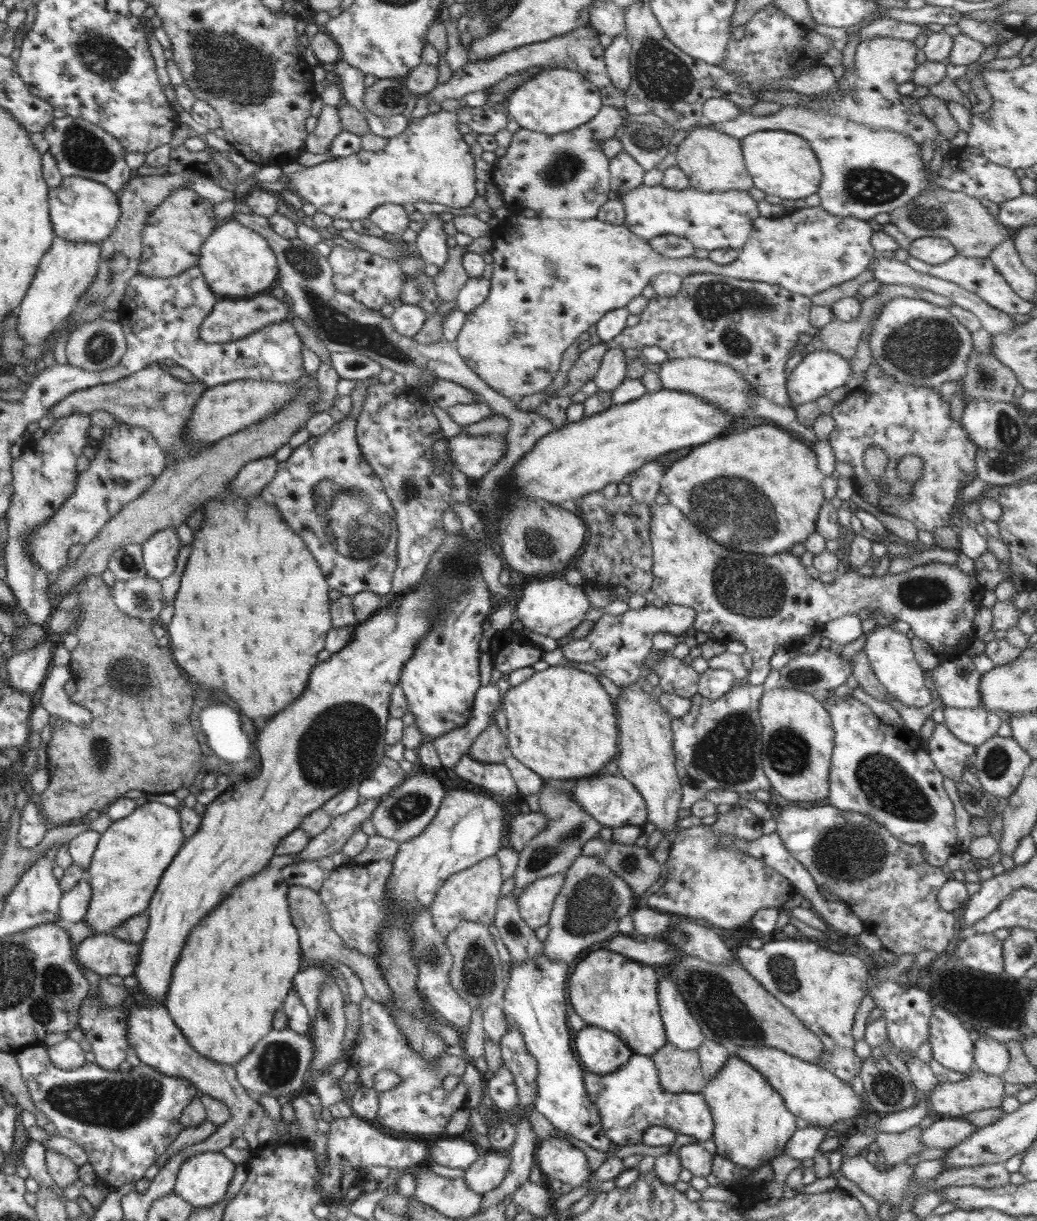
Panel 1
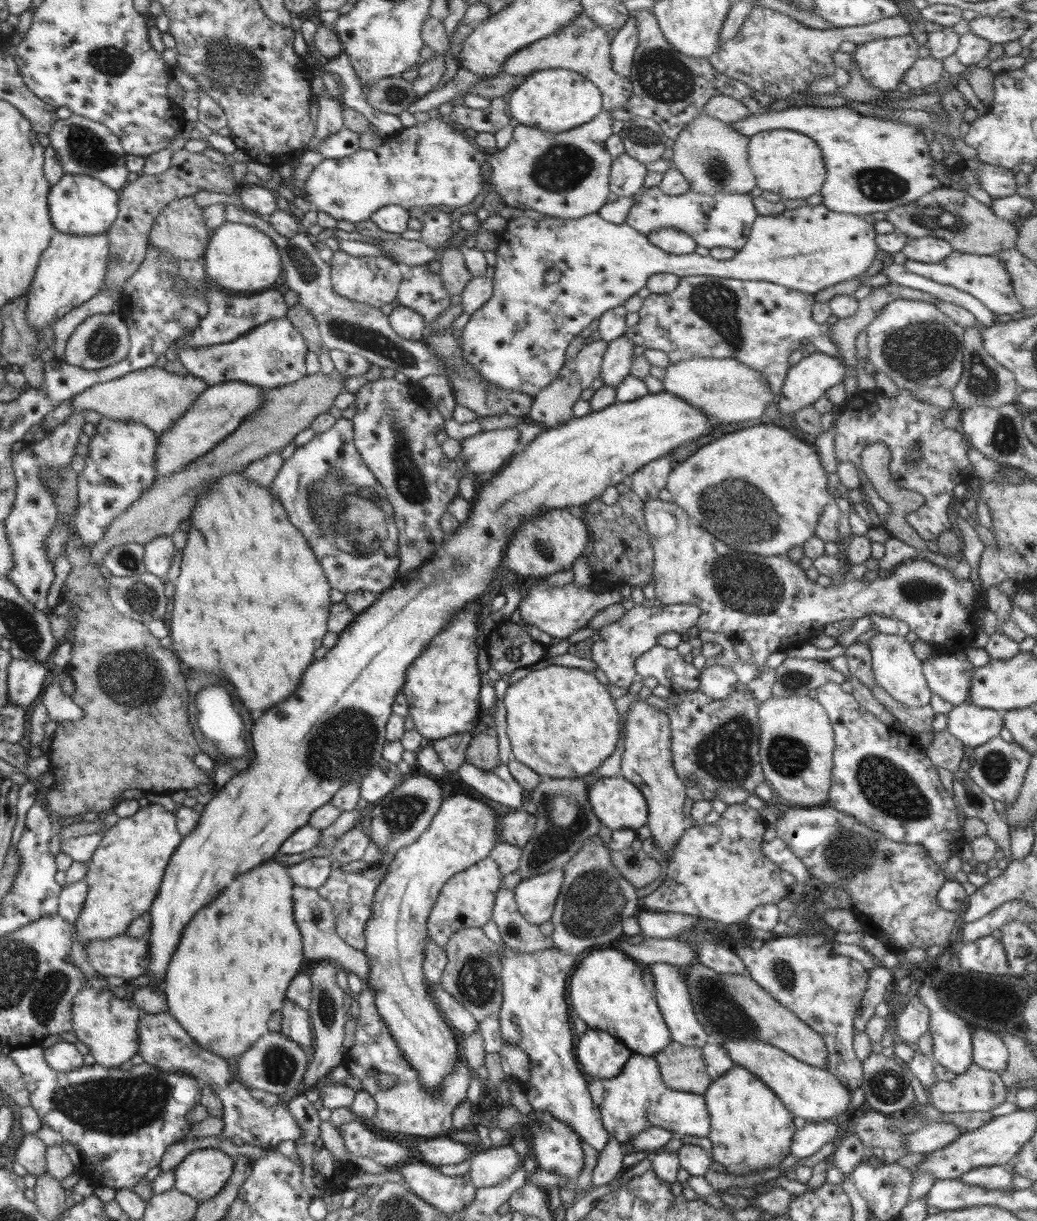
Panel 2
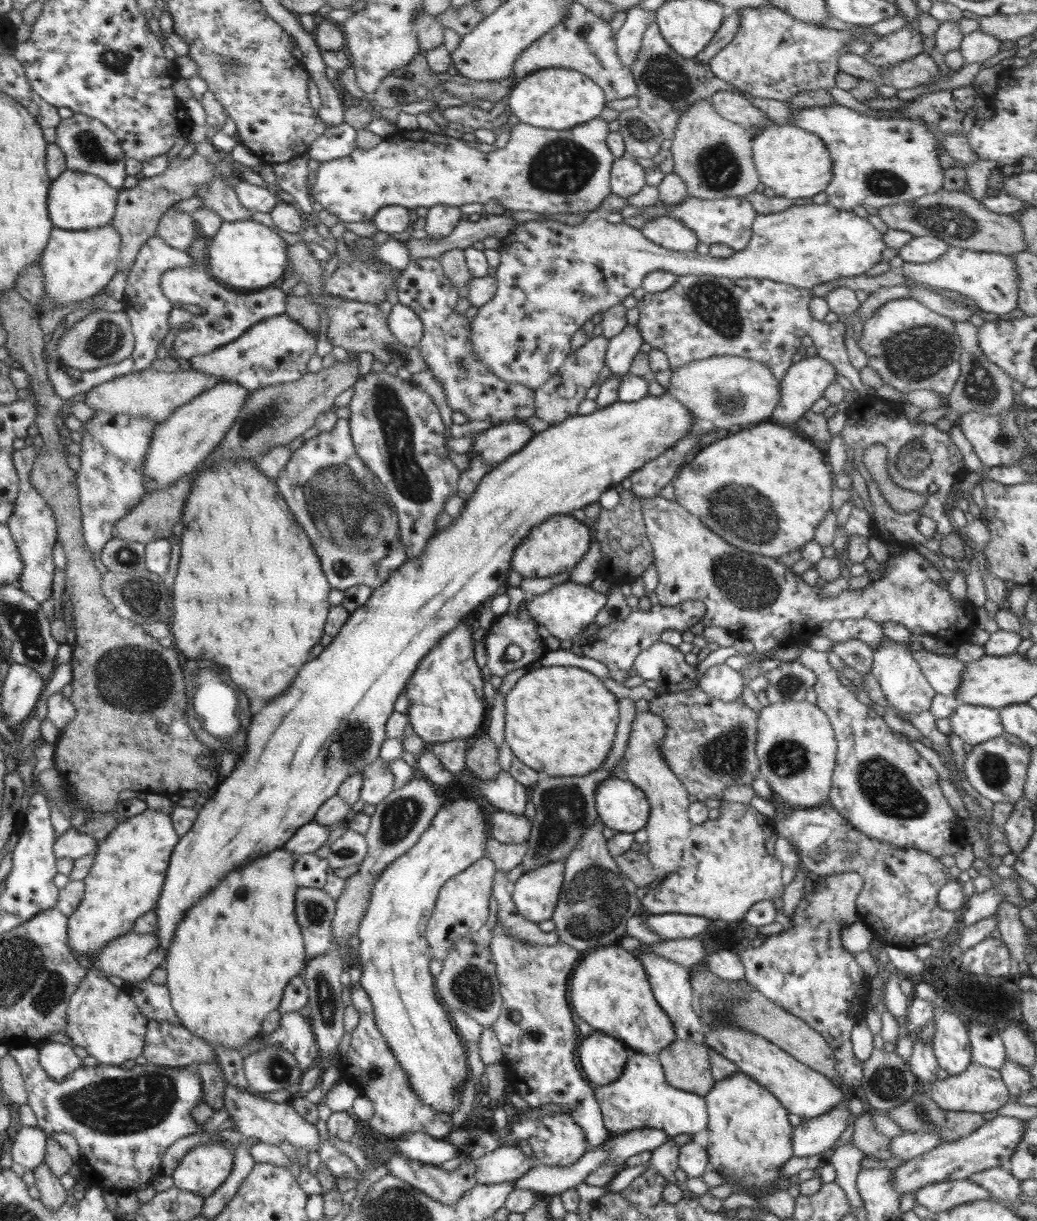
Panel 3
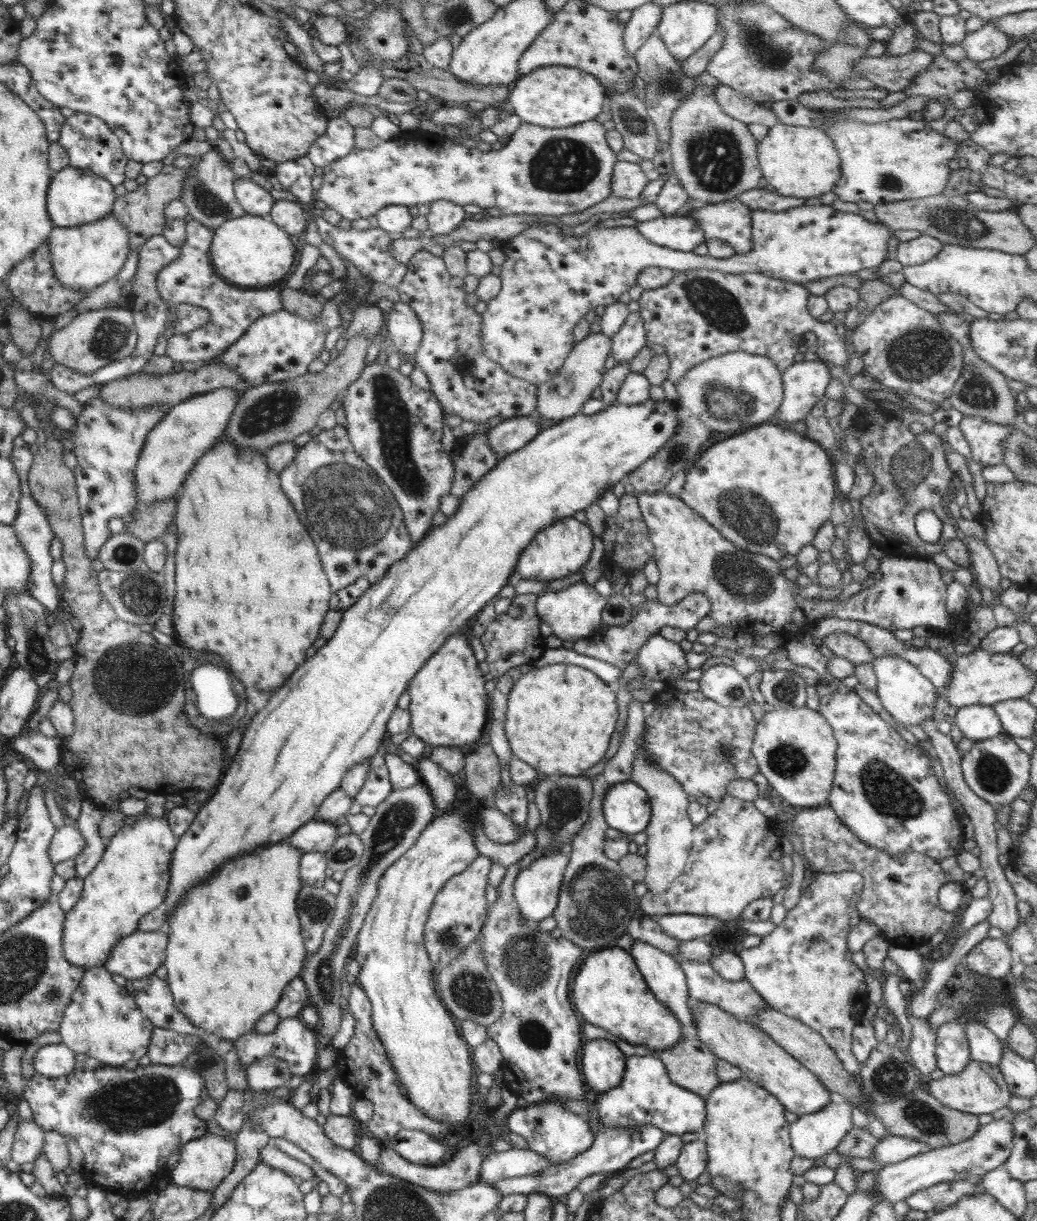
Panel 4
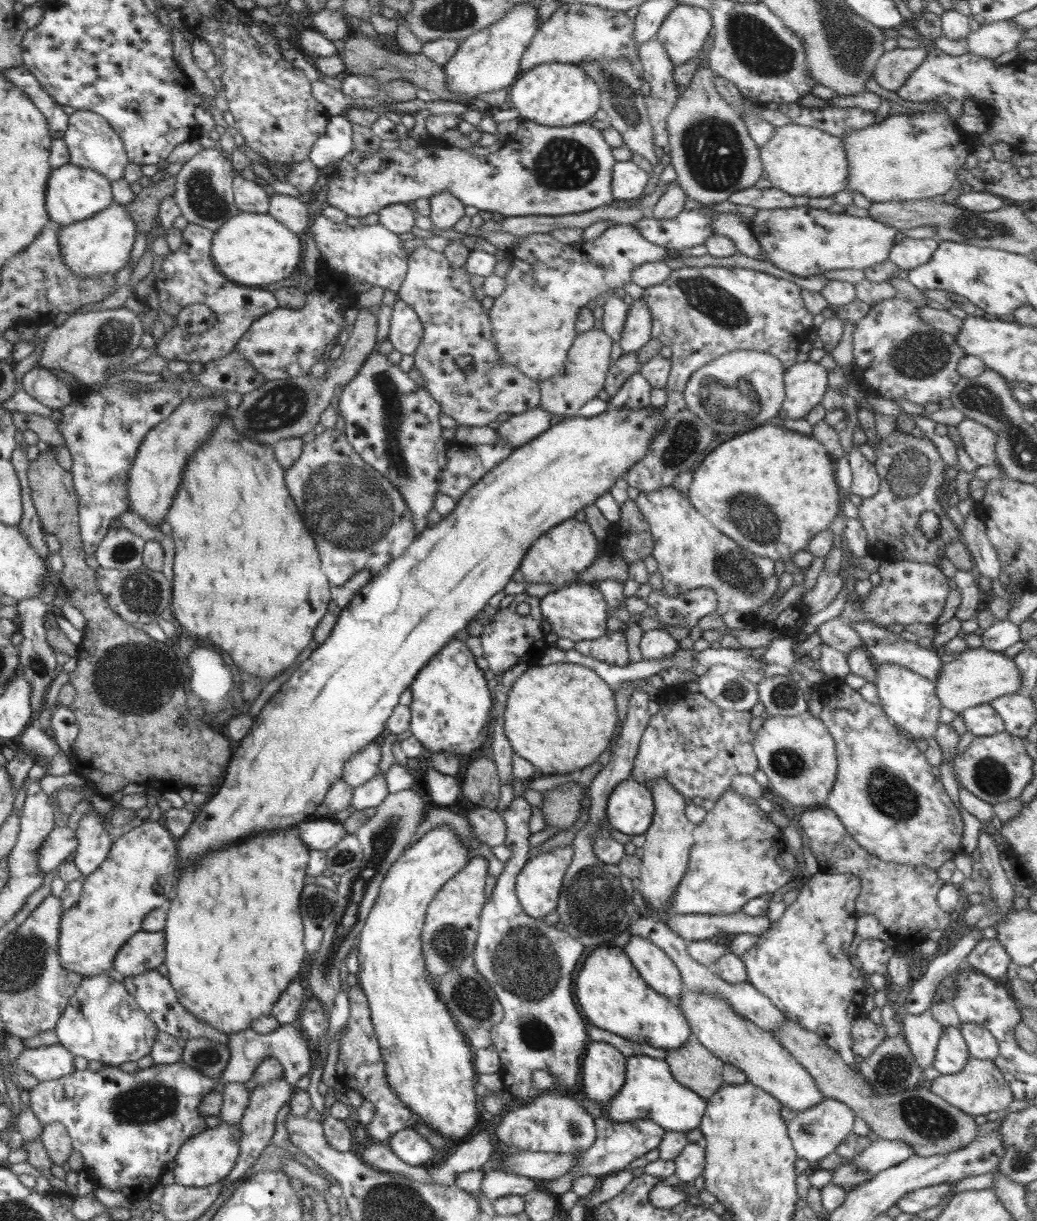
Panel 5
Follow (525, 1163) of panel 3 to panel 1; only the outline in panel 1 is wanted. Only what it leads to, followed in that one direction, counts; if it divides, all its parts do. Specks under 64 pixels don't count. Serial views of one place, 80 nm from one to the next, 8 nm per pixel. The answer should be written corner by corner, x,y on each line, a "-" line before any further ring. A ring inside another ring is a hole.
482,1151
476,1162
473,1162
465,1171
463,1179
467,1187
479,1195
486,1191
495,1190
500,1186
508,1172
511,1157
504,1151

